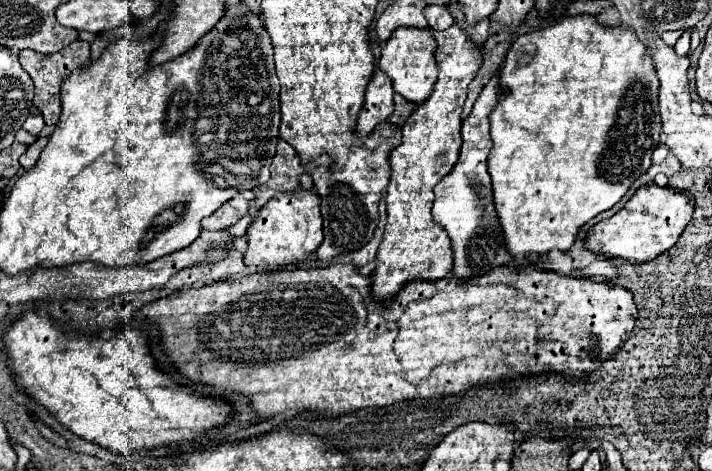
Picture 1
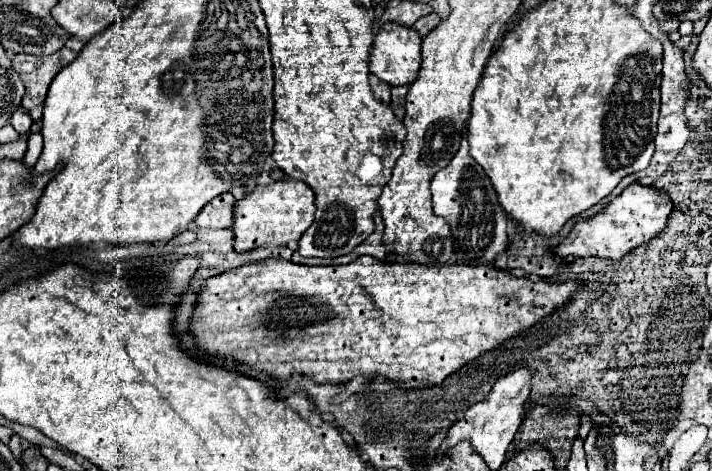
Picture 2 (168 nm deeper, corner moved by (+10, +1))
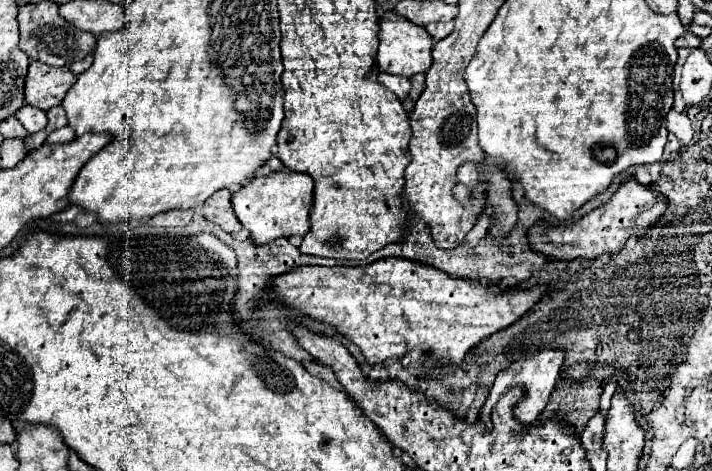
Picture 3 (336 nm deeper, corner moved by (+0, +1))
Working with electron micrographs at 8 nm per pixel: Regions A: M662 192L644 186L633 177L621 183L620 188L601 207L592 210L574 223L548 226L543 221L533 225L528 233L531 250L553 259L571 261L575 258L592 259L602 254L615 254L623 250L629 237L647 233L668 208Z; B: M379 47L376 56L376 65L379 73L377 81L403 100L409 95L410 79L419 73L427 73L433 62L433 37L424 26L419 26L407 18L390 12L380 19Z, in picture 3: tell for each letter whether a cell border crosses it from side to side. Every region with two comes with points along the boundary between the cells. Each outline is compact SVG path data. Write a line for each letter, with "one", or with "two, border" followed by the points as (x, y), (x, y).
A: one
B: two, border (380, 73), (382, 71), (395, 73), (409, 79)

